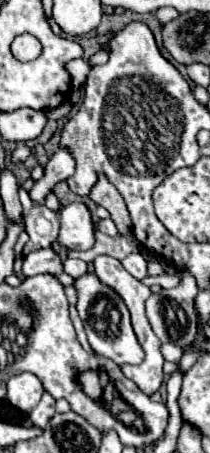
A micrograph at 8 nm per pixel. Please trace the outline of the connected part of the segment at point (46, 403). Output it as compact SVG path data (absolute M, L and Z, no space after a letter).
M46 392L46 394L42 396L40 404L30 412L30 420L32 420L32 424L34 424L36 428L44 428L46 422L48 422L54 414L56 414L56 410L54 410L54 398Z

